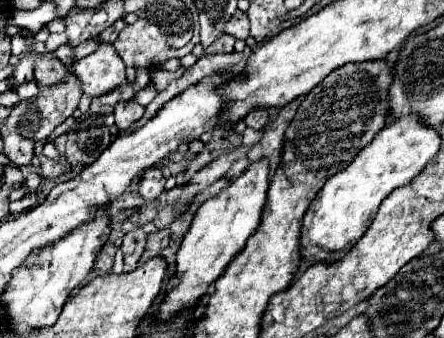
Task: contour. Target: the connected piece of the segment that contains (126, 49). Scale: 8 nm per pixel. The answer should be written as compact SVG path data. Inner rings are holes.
M138 19L136 23L128 25L112 45L128 67L154 71L154 69L162 67L170 57L188 55L196 43L198 43L198 25L194 27L192 41L188 45L184 45L182 49L172 51L166 45L166 37L158 29L158 25L154 25L148 19Z

